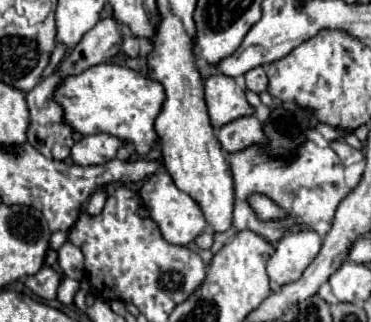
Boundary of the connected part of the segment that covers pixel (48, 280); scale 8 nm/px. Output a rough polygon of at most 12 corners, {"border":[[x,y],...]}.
{"border":[[51,266],[25,278],[25,286],[43,300],[57,298],[63,276]]}

